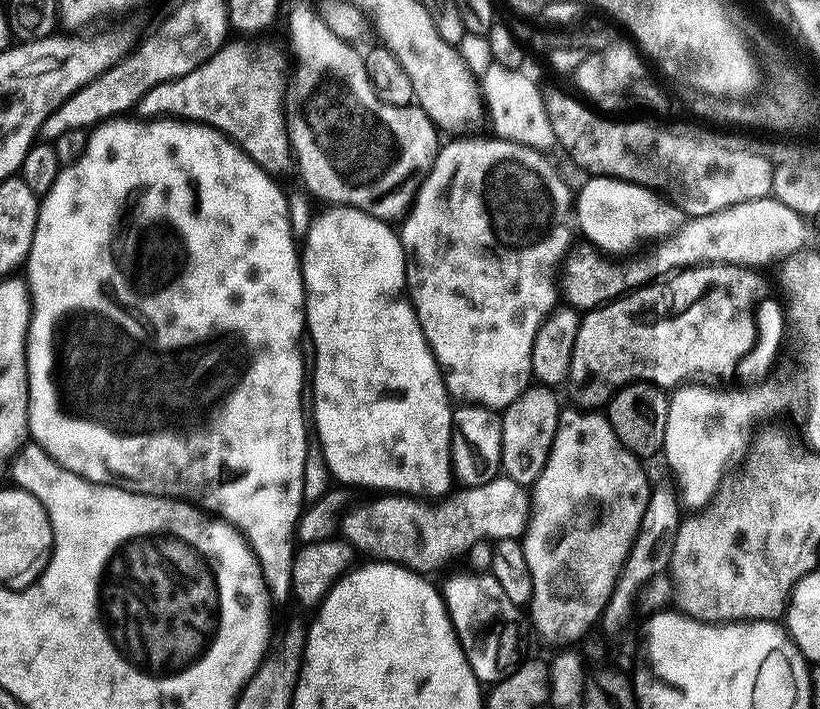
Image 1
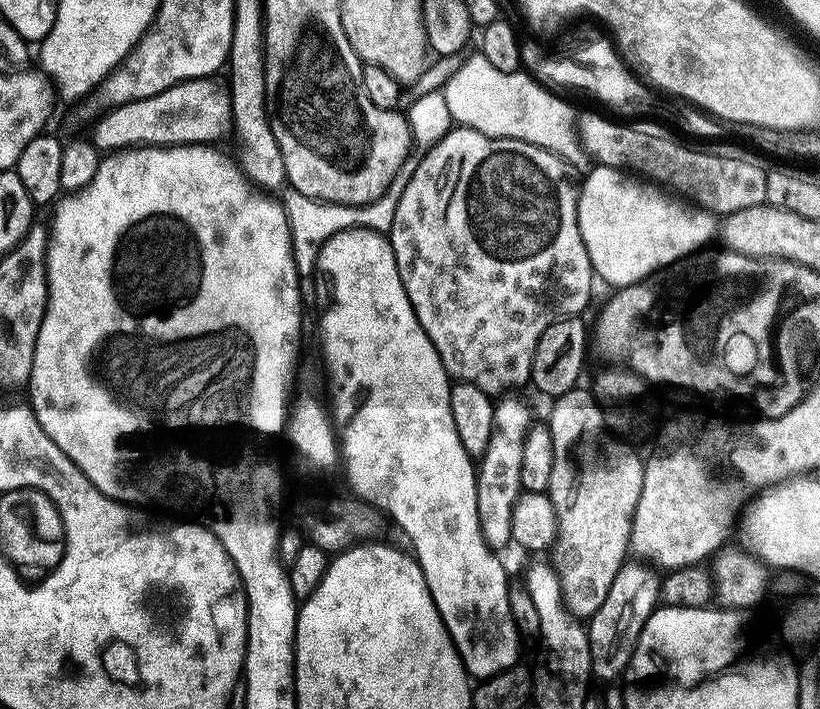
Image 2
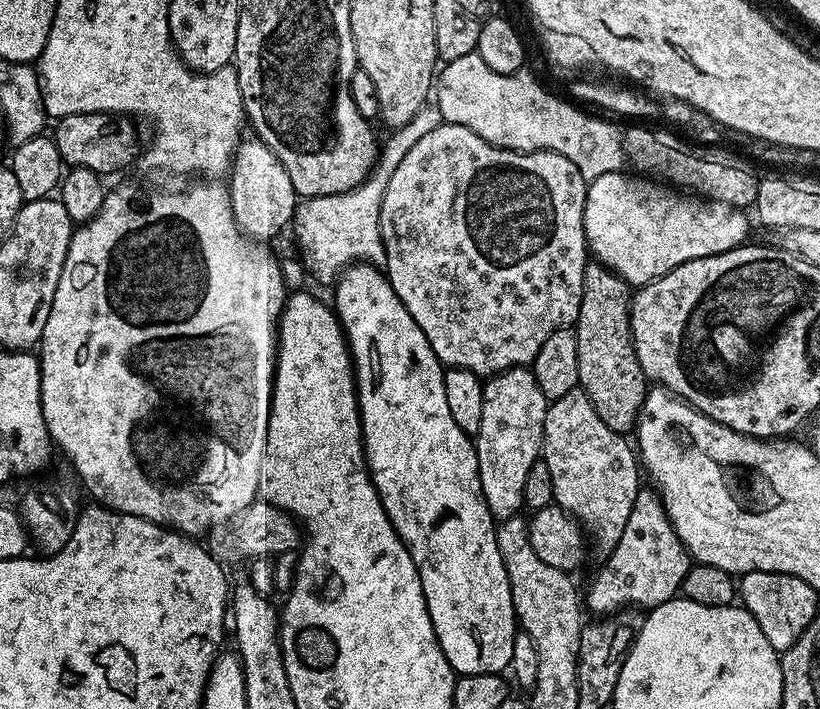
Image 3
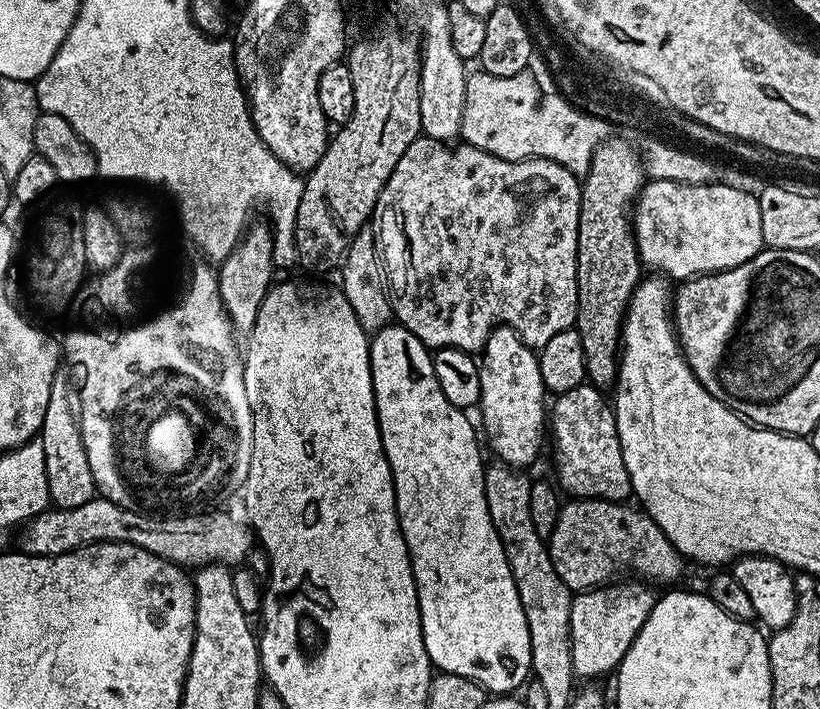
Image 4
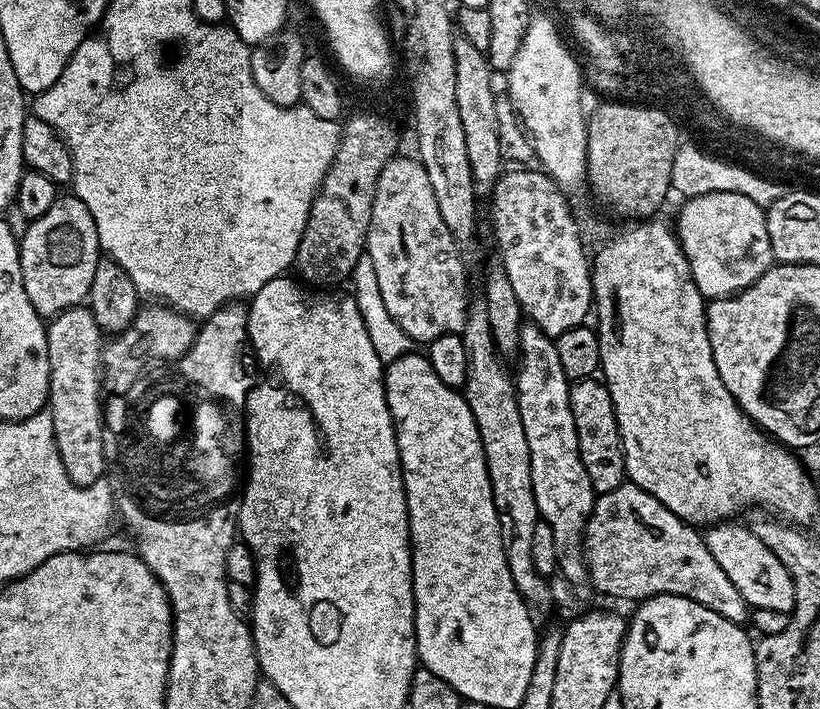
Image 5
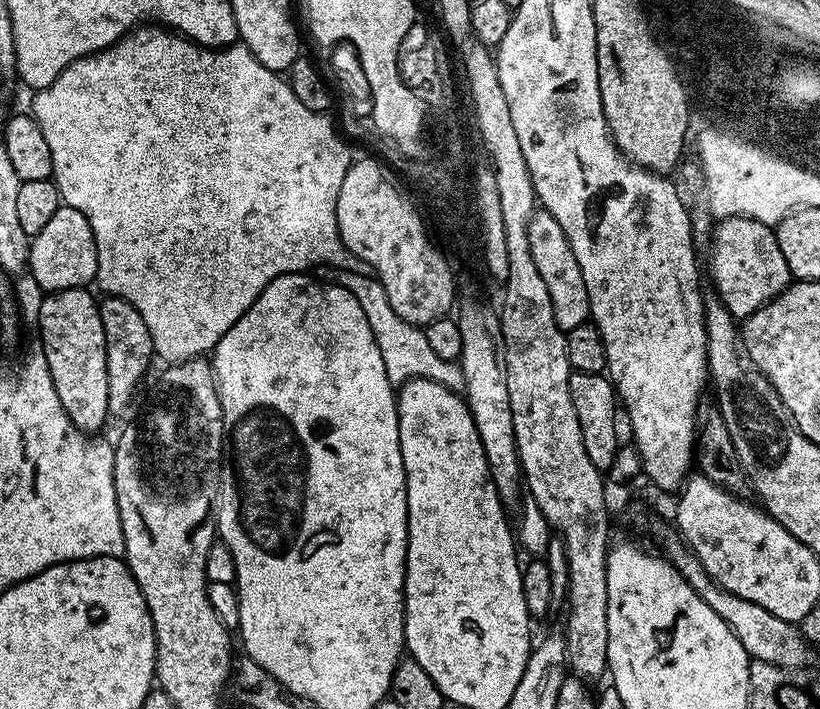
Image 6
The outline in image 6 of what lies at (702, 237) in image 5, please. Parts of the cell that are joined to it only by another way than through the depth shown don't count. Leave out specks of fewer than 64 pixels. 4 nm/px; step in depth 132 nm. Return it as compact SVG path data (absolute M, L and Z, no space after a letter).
M735 216L729 220L721 220L715 225L710 241L712 248L712 284L716 287L715 295L726 306L726 310L737 321L743 322L753 316L762 306L766 306L776 296L782 295L793 283L790 270L786 266L786 258L782 258L782 250L778 247L778 238L769 225Z

